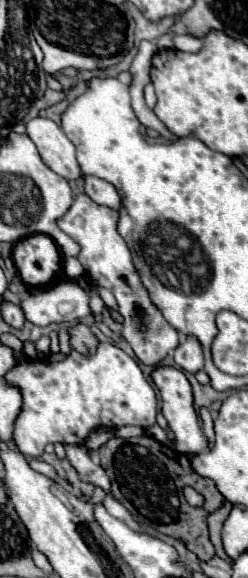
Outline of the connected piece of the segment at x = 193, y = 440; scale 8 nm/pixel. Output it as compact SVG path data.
M159 366L159 368L153 370L153 382L161 392L161 400L163 400L161 410L163 410L163 416L167 418L167 422L169 422L169 428L173 430L177 452L199 454L205 448L209 448L209 442L207 442L199 422L197 422L197 412L193 408L193 392L191 392L191 384L187 382L185 374L177 368L171 368L171 366Z

